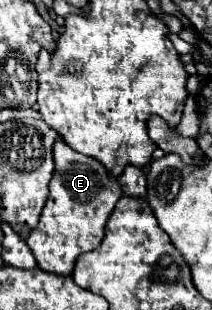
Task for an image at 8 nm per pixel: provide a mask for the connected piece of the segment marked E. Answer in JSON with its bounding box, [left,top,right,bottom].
[27,139,121,275]

